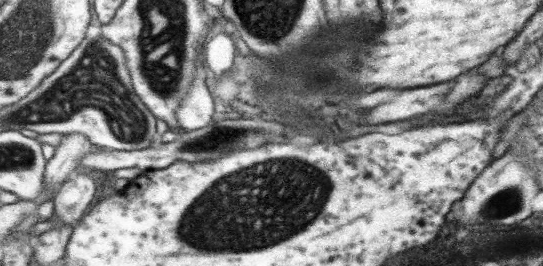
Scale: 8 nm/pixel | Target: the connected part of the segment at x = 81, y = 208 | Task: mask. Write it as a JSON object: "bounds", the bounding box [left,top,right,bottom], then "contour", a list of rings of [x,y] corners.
{"bounds":[29,173,97,238],"contour":[[[79,173],[75,179],[63,182],[53,198],[52,218],[37,222],[29,235],[39,238],[54,226],[77,225],[91,206],[89,201],[97,196],[97,192],[97,182],[86,173]]]}

